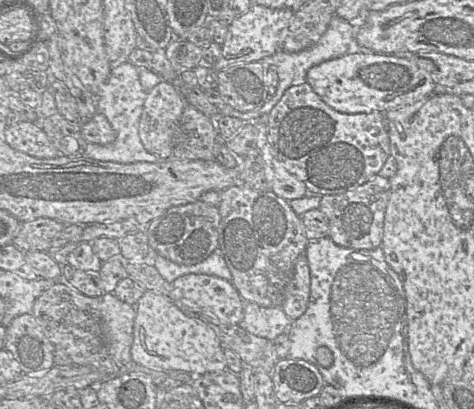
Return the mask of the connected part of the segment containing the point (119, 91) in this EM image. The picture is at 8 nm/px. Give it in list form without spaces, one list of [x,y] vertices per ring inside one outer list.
[[[128,62],[113,65],[107,81],[96,96],[96,105],[98,113],[104,115],[111,124],[116,133],[116,139],[113,143],[106,145],[88,143],[84,156],[98,161],[111,161],[121,164],[167,161],[168,159],[149,153],[139,137],[139,121],[146,97],[147,92],[140,83],[139,68]]]

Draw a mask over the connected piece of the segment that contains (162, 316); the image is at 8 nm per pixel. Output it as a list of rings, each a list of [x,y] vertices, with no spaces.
[[[145,291],[136,304],[133,328],[132,360],[145,367],[164,371],[186,371],[203,375],[227,369],[223,346],[214,331],[201,320],[184,314],[164,295]]]

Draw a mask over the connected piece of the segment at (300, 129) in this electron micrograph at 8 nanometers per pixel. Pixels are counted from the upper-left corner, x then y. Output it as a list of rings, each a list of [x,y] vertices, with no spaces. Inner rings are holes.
[[[308,83],[288,88],[266,116],[267,139],[274,155],[301,181],[308,195],[342,194],[377,176],[390,156],[390,135],[385,113],[341,113],[328,106]]]

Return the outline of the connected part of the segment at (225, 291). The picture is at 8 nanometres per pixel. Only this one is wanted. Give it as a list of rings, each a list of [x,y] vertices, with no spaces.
[[[187,274],[172,282],[175,294],[186,298],[221,322],[239,325],[244,318],[244,300],[231,281],[207,274]]]

